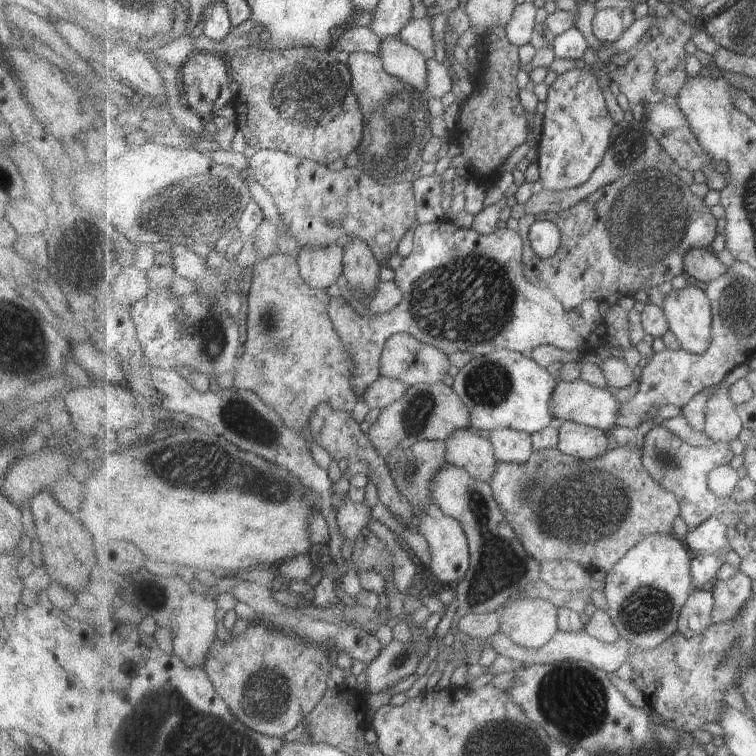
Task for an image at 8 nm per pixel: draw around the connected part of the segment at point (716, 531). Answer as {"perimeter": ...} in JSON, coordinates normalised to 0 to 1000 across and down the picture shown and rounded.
{"perimeter":[[[946,684],[935,687],[922,701],[910,702],[905,710],[906,720],[927,731],[952,733],[963,726],[964,697]]]}

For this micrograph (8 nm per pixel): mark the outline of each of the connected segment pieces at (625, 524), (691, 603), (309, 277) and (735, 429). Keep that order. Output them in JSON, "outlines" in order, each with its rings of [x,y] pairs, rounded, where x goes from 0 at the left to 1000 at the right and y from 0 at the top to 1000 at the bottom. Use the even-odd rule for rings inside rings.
{"outlines":[[[[852,577],[848,578],[847,593],[824,593],[824,590],[815,591],[812,595],[803,597],[800,603],[795,606],[788,606],[787,608],[769,608],[761,606],[758,602],[751,602],[745,599],[738,591],[734,593],[721,593],[718,595],[708,595],[705,603],[692,611],[692,614],[681,611],[657,611],[657,624],[652,627],[652,632],[646,638],[649,639],[649,646],[652,646],[652,653],[655,655],[655,661],[660,665],[660,672],[665,673],[665,680],[671,685],[671,690],[676,693],[679,701],[684,704],[684,709],[689,713],[692,718],[692,725],[710,741],[710,743],[720,745],[726,742],[745,742],[750,741],[750,730],[755,730],[758,735],[769,735],[769,746],[774,746],[771,741],[771,728],[769,733],[761,733],[758,728],[758,720],[761,722],[779,722],[779,755],[782,758],[790,757],[790,754],[799,754],[800,758],[811,754],[813,747],[839,724],[847,717],[851,717],[853,712],[864,709],[864,706],[890,706],[890,696],[893,696],[893,688],[896,683],[901,680],[901,671],[898,667],[898,660],[894,653],[890,653],[886,648],[882,648],[876,639],[870,639],[856,618],[851,614],[851,585]]],[[[919,779],[907,800],[903,803],[898,816],[897,833],[906,841],[922,841],[943,825],[944,791],[940,782],[935,779]]],[[[451,323],[438,325],[403,325],[394,339],[397,361],[415,382],[435,381],[454,364],[456,332]]],[[[983,481],[962,495],[954,508],[946,511],[935,534],[935,558],[931,571],[943,583],[964,586],[972,582],[985,565],[976,537],[970,532],[964,513],[991,495],[991,484]]]]}

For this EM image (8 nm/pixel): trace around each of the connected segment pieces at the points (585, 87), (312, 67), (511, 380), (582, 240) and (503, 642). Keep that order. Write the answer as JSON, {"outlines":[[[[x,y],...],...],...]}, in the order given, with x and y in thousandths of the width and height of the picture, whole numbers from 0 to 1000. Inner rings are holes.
{"outlines":[[[[769,90],[741,98],[729,114],[721,132],[722,146],[717,159],[714,187],[712,188],[712,225],[713,239],[718,242],[718,250],[739,253],[763,249],[774,243],[782,235],[782,230],[795,217],[806,190],[808,190],[808,175],[815,161],[808,156],[808,148],[803,143],[803,130],[798,127],[792,103],[784,95]]],[[[401,61],[401,63],[343,63],[327,62],[307,70],[304,98],[315,111],[313,127],[308,136],[312,165],[323,179],[325,190],[339,200],[345,197],[370,198],[380,204],[438,217],[447,209],[456,209],[470,201],[483,177],[483,153],[468,126],[463,87],[442,75],[440,69]]],[[[655,463],[639,474],[626,474],[601,497],[598,512],[623,544],[623,566],[631,570],[677,566],[708,574],[724,563],[738,561],[729,545],[729,526],[739,499],[731,497],[702,476],[698,468],[680,463]]],[[[869,224],[837,228],[784,254],[766,270],[737,283],[737,288],[731,288],[731,283],[726,286],[743,310],[741,331],[731,341],[718,343],[702,332],[700,304],[708,291],[716,288],[714,284],[694,283],[685,292],[685,306],[694,317],[692,362],[702,373],[708,372],[709,380],[726,381],[741,392],[746,410],[758,410],[776,396],[819,396],[845,389],[845,384],[866,384],[866,378],[893,373],[898,362],[909,365],[905,336],[911,328],[940,329],[951,296],[930,263],[918,257],[914,245],[892,228]]],[[[739,836],[737,837],[729,849],[725,849],[713,858],[698,858],[687,853],[683,853],[679,847],[673,847],[668,839],[655,837],[649,844],[643,844],[642,848],[663,869],[677,870],[679,873],[687,873],[694,877],[702,878],[729,878],[730,876],[742,874],[769,874],[784,878],[784,881],[792,881],[795,886],[813,890],[813,886],[819,886],[827,876],[832,876],[831,870],[837,861],[837,854],[832,847],[817,843],[815,848],[810,852],[802,852],[774,839],[774,836],[761,836],[761,839],[754,839],[755,836]]]]}

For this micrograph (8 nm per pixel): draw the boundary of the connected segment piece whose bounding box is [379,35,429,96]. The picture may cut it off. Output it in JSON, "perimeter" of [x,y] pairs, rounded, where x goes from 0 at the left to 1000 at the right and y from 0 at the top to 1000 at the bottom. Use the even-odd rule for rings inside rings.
{"perimeter":[[[522,46],[509,48],[501,73],[507,77],[511,94],[565,126],[566,78],[558,69]]]}

